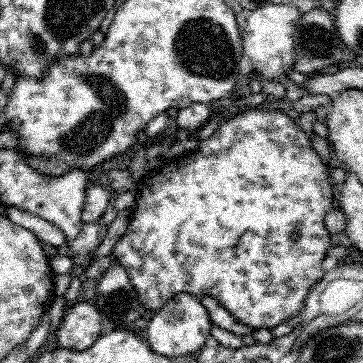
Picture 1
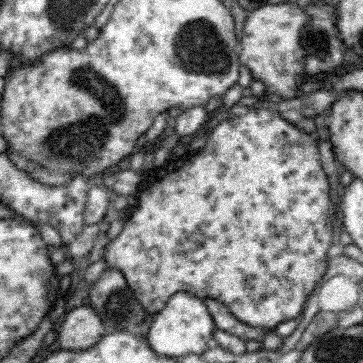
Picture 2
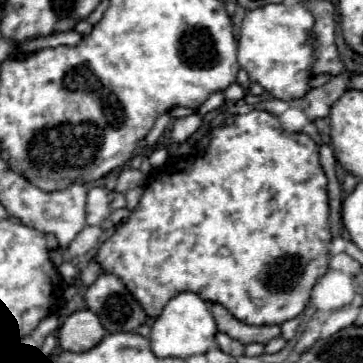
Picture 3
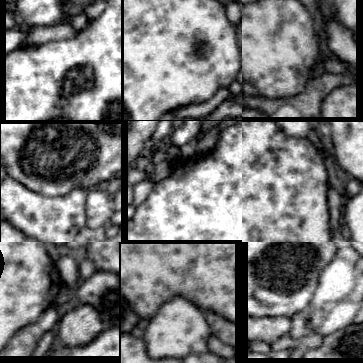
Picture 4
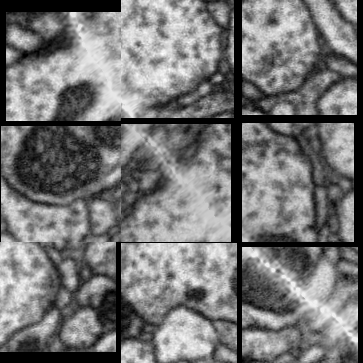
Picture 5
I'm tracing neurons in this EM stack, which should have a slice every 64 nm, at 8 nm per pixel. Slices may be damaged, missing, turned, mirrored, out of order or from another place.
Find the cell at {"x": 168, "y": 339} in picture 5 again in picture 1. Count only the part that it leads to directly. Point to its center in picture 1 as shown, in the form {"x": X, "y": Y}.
{"x": 182, "y": 327}

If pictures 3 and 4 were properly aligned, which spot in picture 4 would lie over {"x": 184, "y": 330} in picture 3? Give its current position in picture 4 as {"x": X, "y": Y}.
{"x": 176, "y": 331}

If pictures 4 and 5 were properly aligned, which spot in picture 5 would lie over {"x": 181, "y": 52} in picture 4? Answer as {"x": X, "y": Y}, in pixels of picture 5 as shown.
{"x": 165, "y": 44}

